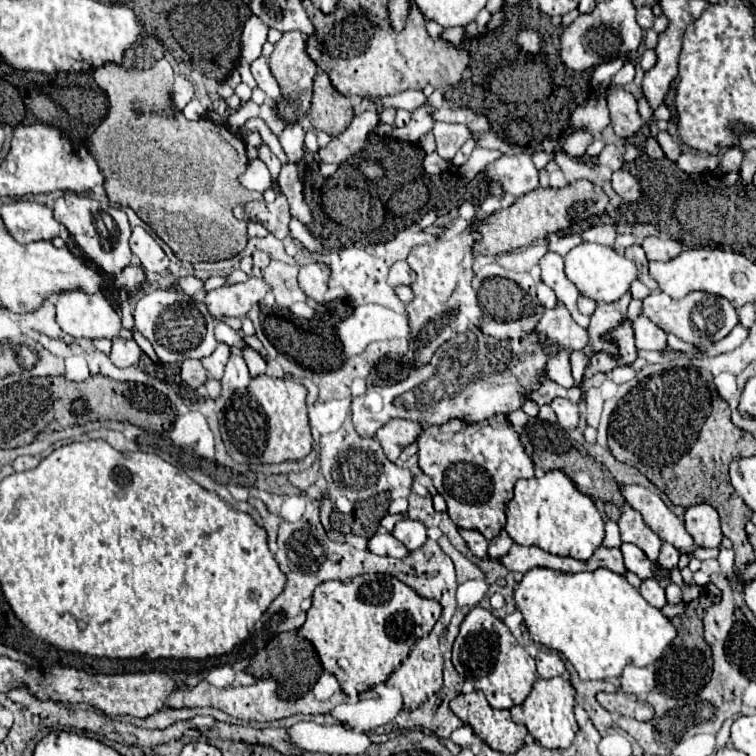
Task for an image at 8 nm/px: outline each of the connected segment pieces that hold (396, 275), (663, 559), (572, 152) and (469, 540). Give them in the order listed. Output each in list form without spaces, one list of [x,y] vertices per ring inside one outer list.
[[[396,262],[390,268],[388,274],[388,284],[390,286],[400,286],[400,284],[412,284],[414,282],[414,270],[408,266],[408,262]]]
[[[664,542],[662,548],[660,548],[658,562],[660,562],[660,566],[664,566],[664,568],[676,568],[676,566],[678,566],[678,558],[680,558],[680,554],[682,554],[682,552],[680,552],[678,548],[674,548],[674,544]]]
[[[576,132],[576,134],[572,134],[572,136],[566,138],[562,150],[564,150],[568,156],[572,156],[572,158],[584,156],[586,146],[588,146],[590,142],[592,142],[592,136],[586,136],[586,134],[582,134],[582,132]]]
[[[460,528],[460,536],[466,540],[466,544],[468,544],[468,548],[470,548],[470,552],[474,556],[478,556],[478,558],[486,558],[488,556],[488,542],[486,542],[486,538],[480,532],[462,530]]]

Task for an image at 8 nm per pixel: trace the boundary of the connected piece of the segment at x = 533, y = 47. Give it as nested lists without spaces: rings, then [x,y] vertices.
[[[522,30],[522,32],[518,34],[518,40],[516,40],[516,42],[518,42],[520,48],[526,50],[528,54],[536,54],[538,48],[540,48],[540,38],[538,38],[538,34],[532,32],[532,30]]]

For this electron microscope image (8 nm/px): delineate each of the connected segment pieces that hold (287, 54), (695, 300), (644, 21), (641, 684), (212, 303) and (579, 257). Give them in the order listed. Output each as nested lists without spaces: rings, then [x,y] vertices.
[[[286,32],[282,34],[280,42],[276,42],[274,52],[270,56],[270,70],[276,76],[282,92],[284,92],[284,102],[280,106],[276,106],[278,114],[284,120],[302,120],[306,116],[306,112],[310,110],[310,98],[312,98],[312,80],[318,72],[316,62],[308,56],[306,52],[306,38],[302,36],[302,32]]]
[[[656,290],[642,300],[642,314],[658,324],[664,332],[672,332],[680,340],[694,346],[708,346],[712,342],[718,342],[728,336],[738,324],[738,314],[734,306],[726,298],[708,292],[690,292],[682,300],[674,300],[666,292]]]
[[[640,6],[640,8],[638,8],[638,16],[636,16],[636,20],[638,20],[638,24],[640,24],[644,30],[652,28],[652,22],[654,22],[652,8],[650,8],[650,6]]]
[[[630,666],[622,672],[622,688],[628,694],[650,694],[656,688],[656,676],[652,668]]]
[[[250,276],[242,284],[220,286],[206,294],[204,304],[214,318],[220,316],[246,316],[270,292],[270,284],[260,276]]]
[[[594,242],[578,244],[564,256],[564,262],[566,262],[566,276],[576,284],[576,288],[582,294],[590,296],[596,302],[614,302],[622,298],[630,290],[630,284],[636,280],[638,274],[636,264],[632,260],[618,254],[614,248]]]

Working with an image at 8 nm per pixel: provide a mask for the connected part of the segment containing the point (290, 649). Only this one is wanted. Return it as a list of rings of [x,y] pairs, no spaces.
[[[288,630],[288,632],[278,634],[276,642],[272,642],[268,648],[264,648],[264,654],[254,656],[252,670],[254,670],[256,678],[278,680],[278,684],[280,684],[278,694],[286,700],[294,700],[294,698],[306,694],[316,684],[316,680],[322,674],[322,664],[320,664],[320,658],[318,658],[314,646],[308,640],[300,638],[298,630]]]

